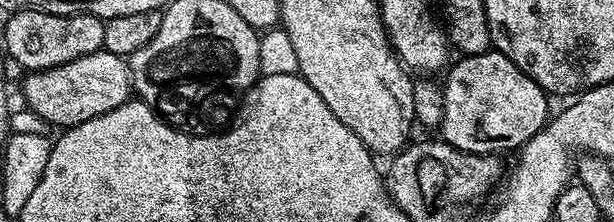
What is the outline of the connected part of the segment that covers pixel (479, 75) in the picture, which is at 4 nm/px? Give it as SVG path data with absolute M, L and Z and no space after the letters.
M488 49L478 55L457 57L447 71L448 79L443 79L444 111L442 124L438 127L443 141L449 142L454 148L471 154L503 155L503 150L519 151L528 141L539 132L550 119L548 110L549 95L514 64L506 55L496 50Z

